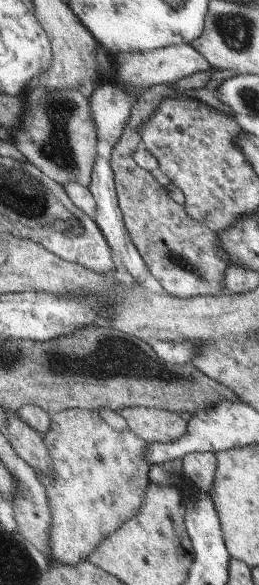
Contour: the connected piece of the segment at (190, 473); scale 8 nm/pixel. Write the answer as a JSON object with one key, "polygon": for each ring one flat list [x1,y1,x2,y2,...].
{"polygon":[[210,452,187,453,181,461,181,469,185,477,193,482,193,488,200,492,210,492,216,473,215,454]]}

